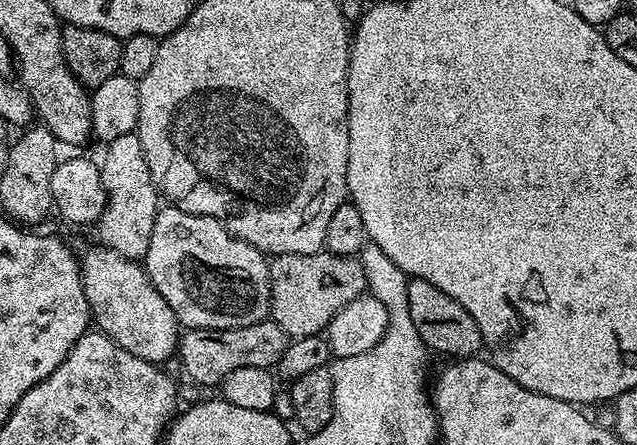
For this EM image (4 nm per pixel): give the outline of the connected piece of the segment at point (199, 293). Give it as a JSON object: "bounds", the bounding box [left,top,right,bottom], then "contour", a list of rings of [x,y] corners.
{"bounds":[145,206,271,329],"contour":[[[174,206],[160,207],[153,222],[153,238],[145,257],[145,271],[151,284],[169,302],[184,329],[240,328],[268,319],[271,311],[271,270],[269,260],[249,242],[227,233],[220,220],[189,214]]]}

